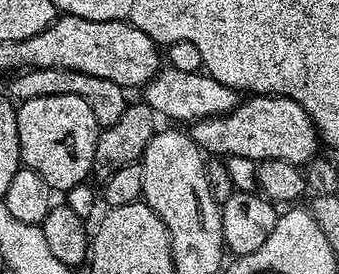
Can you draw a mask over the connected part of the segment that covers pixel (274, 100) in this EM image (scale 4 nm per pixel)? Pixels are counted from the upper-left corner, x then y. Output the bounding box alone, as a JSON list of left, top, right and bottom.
[189,95,321,166]

